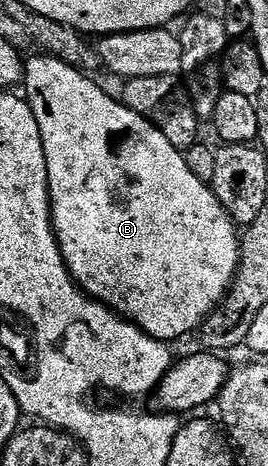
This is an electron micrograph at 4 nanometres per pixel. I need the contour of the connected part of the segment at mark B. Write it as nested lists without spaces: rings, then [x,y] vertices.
[[[31,56],[26,59],[23,71],[22,85],[27,86],[25,101],[31,105],[33,116],[37,116],[37,128],[41,132],[41,140],[45,148],[45,164],[49,172],[49,192],[51,193],[51,224],[55,228],[55,239],[63,253],[67,270],[76,284],[97,302],[114,310],[121,318],[126,318],[137,328],[141,328],[149,336],[159,342],[175,344],[178,338],[191,334],[200,329],[205,321],[220,303],[227,297],[235,273],[239,271],[239,251],[241,249],[241,234],[231,217],[225,212],[217,200],[214,190],[206,181],[203,182],[191,171],[186,162],[184,151],[178,150],[149,120],[137,116],[129,107],[123,105],[118,97],[110,98],[97,83],[94,77],[84,71],[73,68],[61,60],[50,56]]]

